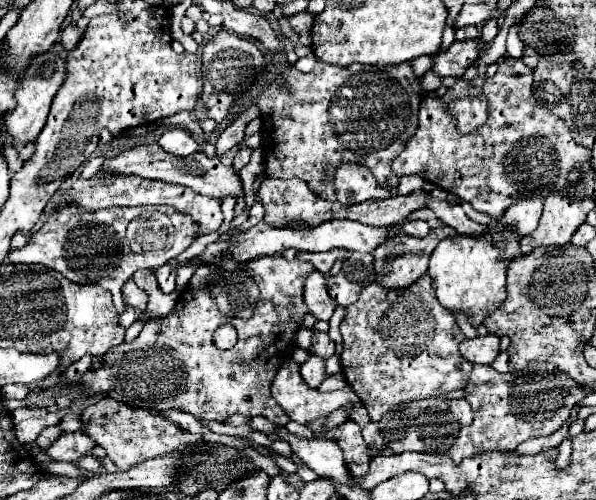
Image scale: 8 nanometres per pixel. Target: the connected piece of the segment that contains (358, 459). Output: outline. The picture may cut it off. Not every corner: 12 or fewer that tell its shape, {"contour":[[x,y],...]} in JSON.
{"contour":[[352,419],[330,429],[352,475],[368,471],[370,455]]}

